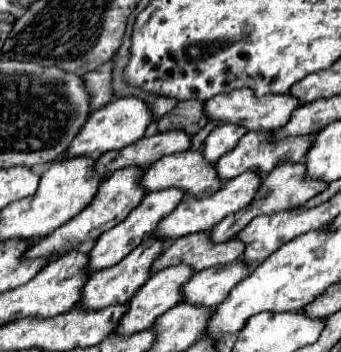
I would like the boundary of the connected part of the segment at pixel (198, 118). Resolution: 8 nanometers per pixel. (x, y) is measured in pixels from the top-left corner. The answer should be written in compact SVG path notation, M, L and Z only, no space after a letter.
M197 99L191 101L179 101L173 111L163 115L157 121L159 131L171 131L171 129L183 129L189 135L195 135L199 129L207 125L209 119L205 119L205 103L197 103Z

